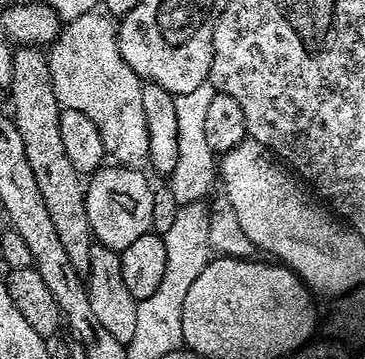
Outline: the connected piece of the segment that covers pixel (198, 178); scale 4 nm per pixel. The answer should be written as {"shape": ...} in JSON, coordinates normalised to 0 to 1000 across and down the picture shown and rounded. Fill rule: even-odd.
{"shape":[[[581,231],[540,237],[518,259],[479,267],[485,309],[485,460],[463,490],[463,518],[474,549],[493,571],[564,557],[595,510],[595,432],[562,387],[559,329],[570,290],[581,284],[592,251]],[[584,518],[584,521],[578,521]]]}

